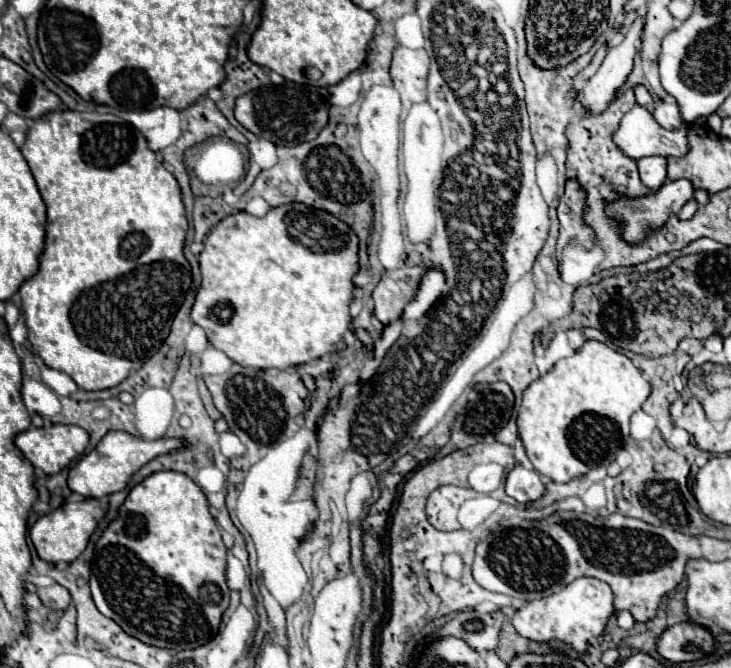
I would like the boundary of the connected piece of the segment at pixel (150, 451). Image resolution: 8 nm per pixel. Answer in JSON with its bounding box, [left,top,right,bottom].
[68,431,184,499]

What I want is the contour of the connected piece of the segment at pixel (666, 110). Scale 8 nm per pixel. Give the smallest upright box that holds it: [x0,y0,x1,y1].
[654,101,684,129]

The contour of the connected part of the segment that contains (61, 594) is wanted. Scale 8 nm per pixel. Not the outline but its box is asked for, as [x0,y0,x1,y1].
[36,585,70,609]

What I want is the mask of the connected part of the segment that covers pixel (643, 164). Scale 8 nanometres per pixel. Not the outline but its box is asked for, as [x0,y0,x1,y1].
[638,157,666,189]

